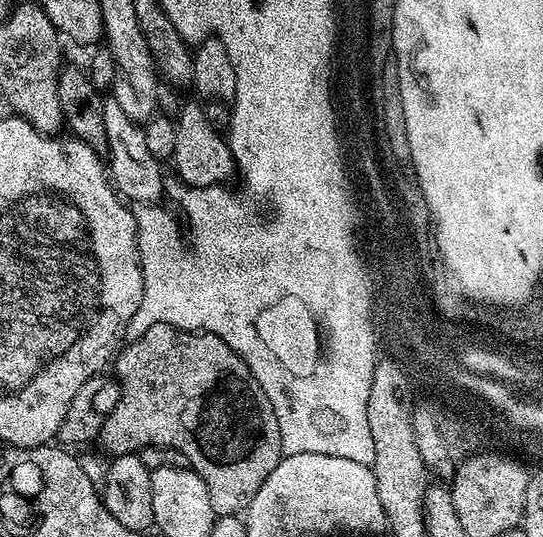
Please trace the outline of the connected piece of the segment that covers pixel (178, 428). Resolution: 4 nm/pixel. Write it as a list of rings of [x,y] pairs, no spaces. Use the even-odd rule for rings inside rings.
[[[157,325],[149,327],[136,341],[127,341],[118,350],[113,369],[114,365],[113,373],[121,392],[117,407],[113,407],[105,419],[97,438],[98,444],[103,444],[102,452],[107,455],[138,454],[143,451],[139,449],[147,449],[150,445],[155,449],[180,449],[187,456],[186,464],[205,479],[209,503],[213,503],[215,514],[219,517],[242,514],[253,495],[257,495],[257,487],[269,479],[269,471],[273,471],[285,456],[277,415],[242,357],[214,333],[187,332],[169,325]]]

